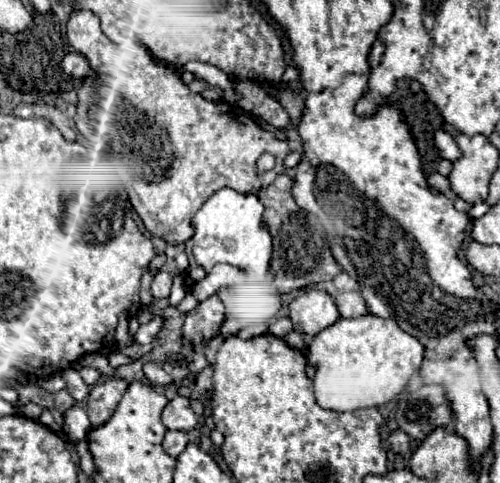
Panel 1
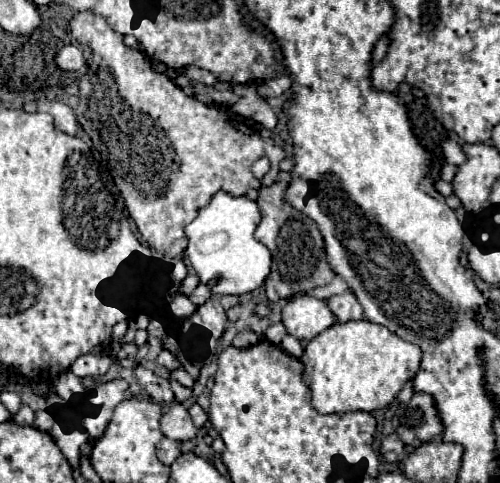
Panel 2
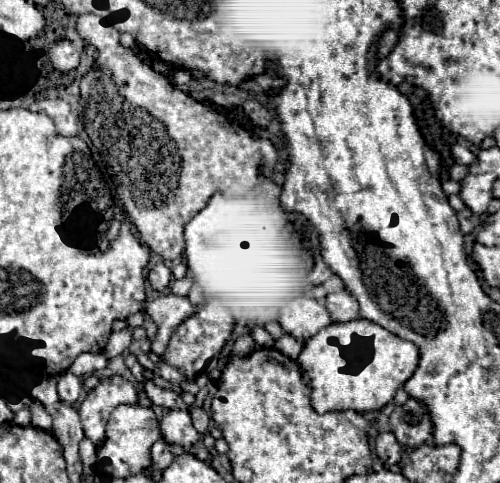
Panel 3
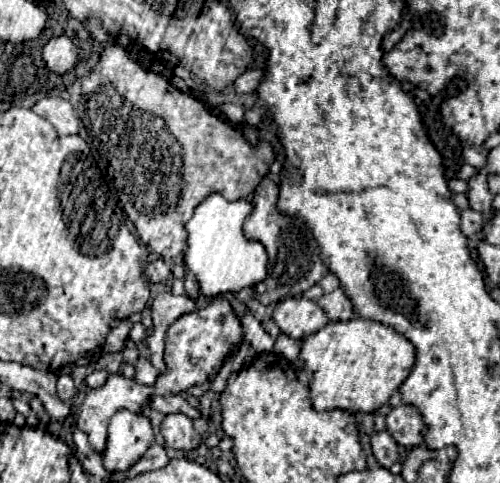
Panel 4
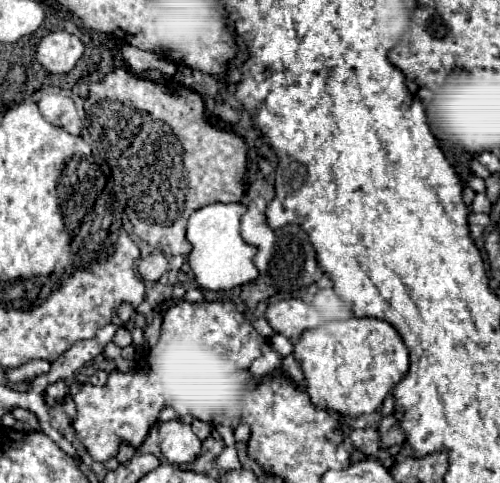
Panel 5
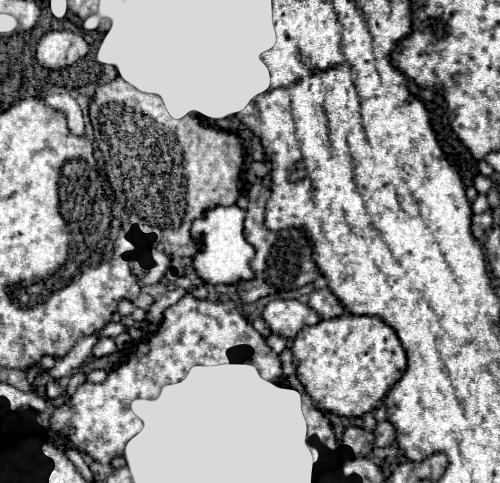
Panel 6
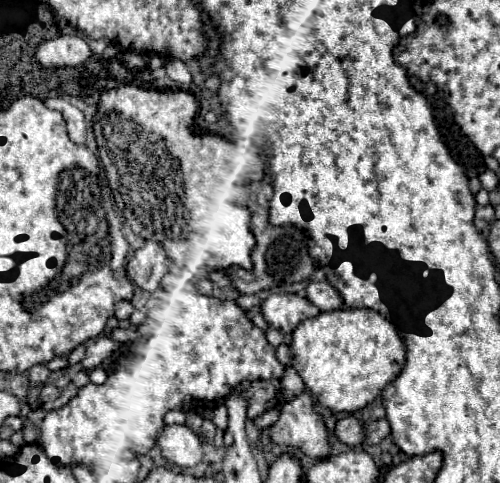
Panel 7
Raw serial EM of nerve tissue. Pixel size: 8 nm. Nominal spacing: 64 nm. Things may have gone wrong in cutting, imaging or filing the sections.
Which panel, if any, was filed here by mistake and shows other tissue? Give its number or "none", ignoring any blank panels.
none

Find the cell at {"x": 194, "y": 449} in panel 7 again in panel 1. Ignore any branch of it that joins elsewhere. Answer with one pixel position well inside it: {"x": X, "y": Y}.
{"x": 177, "y": 417}

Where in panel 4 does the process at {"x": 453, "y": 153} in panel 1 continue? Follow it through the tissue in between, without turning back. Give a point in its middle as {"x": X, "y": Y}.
{"x": 471, "y": 155}

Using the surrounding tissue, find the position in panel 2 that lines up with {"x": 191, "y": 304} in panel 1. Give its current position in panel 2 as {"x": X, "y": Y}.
{"x": 189, "y": 309}

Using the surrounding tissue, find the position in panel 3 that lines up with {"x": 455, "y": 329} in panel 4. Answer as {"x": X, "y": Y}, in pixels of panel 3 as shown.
{"x": 455, "y": 329}

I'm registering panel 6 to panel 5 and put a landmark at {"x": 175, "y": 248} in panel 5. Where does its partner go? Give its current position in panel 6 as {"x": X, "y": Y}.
{"x": 175, "y": 248}

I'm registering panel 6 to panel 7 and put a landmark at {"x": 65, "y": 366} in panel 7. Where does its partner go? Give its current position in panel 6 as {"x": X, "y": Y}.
{"x": 67, "y": 360}

